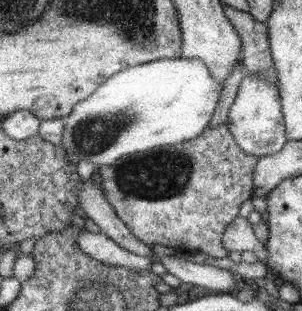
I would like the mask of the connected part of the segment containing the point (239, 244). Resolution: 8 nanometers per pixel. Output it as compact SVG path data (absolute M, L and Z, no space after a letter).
M238 215L230 221L226 231L222 235L222 245L227 252L251 251L257 257L257 262L266 261L266 247L255 239L252 225L247 222L245 217Z

